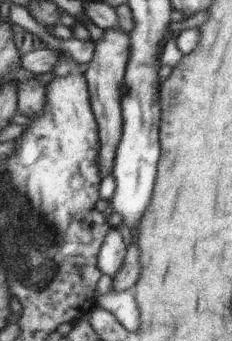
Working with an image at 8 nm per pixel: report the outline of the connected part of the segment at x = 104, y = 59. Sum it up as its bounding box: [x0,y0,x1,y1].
[88,30,131,175]

